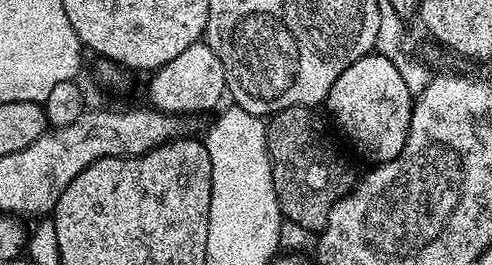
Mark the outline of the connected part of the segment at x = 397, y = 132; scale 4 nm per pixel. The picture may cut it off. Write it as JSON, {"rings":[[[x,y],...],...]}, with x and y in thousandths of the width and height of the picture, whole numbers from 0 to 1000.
{"rings":[[[762,196],[736,211],[679,302],[663,404],[683,457],[681,487],[724,547],[724,566],[756,619],[791,611],[809,592],[829,525],[841,370],[825,332],[815,275],[780,208]]]}

